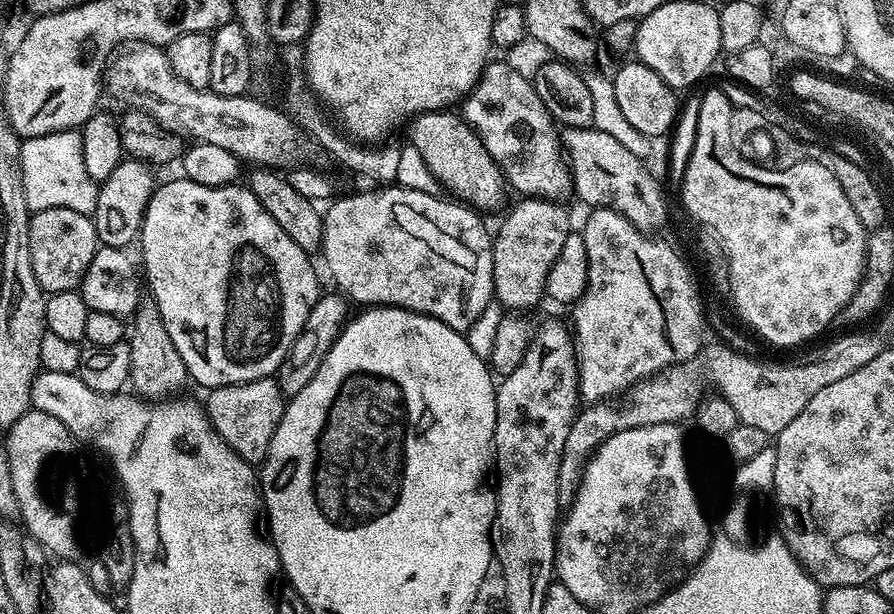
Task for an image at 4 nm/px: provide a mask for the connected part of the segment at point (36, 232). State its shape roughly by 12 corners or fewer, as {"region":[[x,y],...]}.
{"region":[[33,212],[30,266],[46,293],[79,289],[98,241],[91,216]]}

